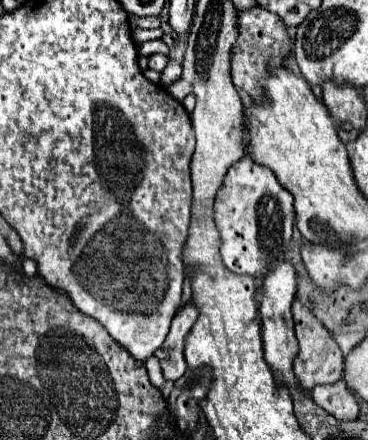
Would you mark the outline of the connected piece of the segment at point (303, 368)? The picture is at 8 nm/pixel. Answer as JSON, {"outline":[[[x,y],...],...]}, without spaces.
{"outline":[[[295,297],[293,301],[293,321],[295,321],[295,335],[299,341],[299,355],[295,359],[295,375],[299,379],[299,387],[311,391],[315,385],[323,383],[335,383],[343,377],[343,353],[339,345],[335,343],[331,331],[325,329],[325,325],[315,317],[313,309]]]}

